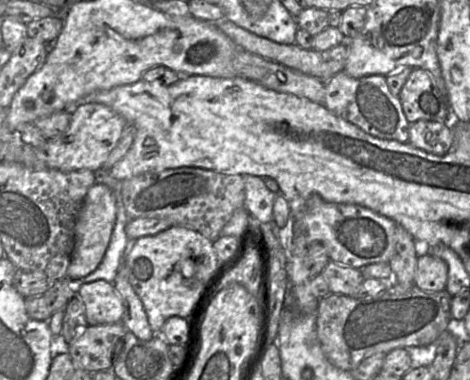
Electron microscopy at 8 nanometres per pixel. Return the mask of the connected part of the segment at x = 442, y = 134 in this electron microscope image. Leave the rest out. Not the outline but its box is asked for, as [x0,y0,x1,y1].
[409,120,453,155]

